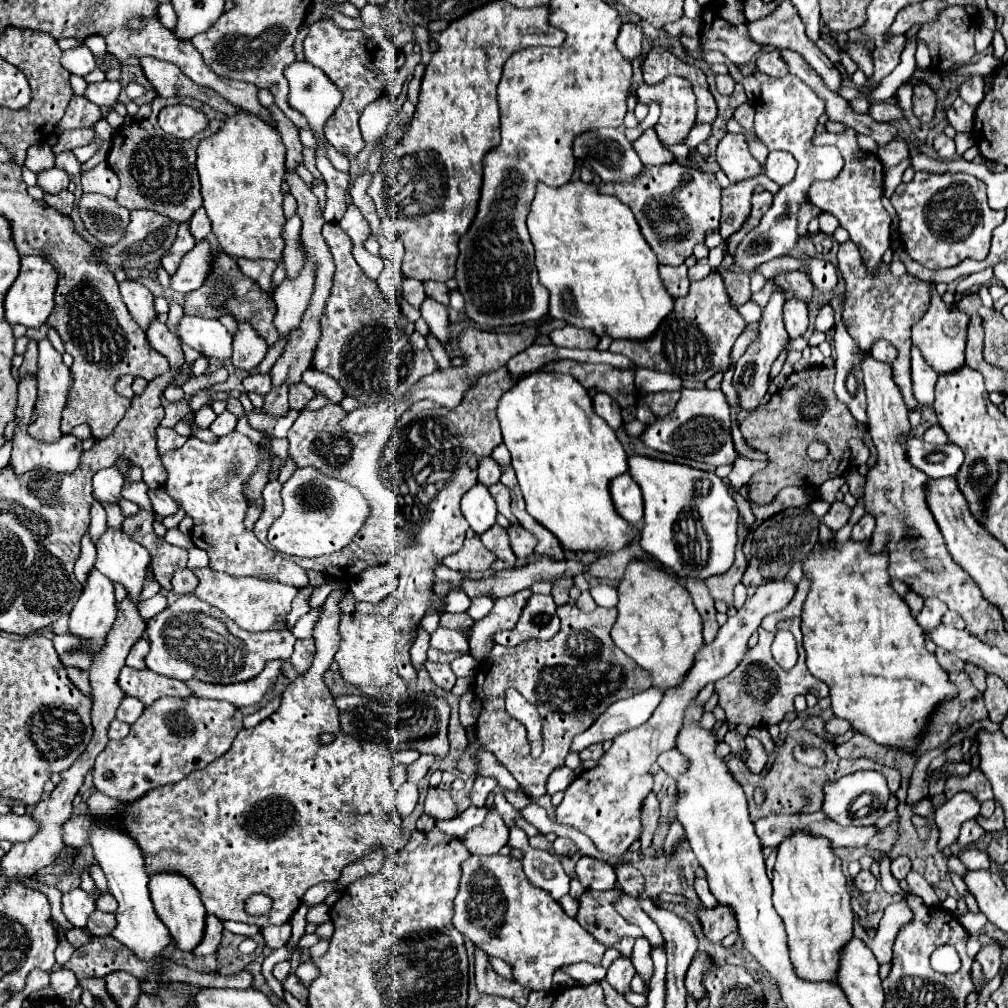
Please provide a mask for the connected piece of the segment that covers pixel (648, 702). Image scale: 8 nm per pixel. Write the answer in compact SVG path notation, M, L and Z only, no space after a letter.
M653 686L645 692L639 692L637 696L613 702L595 720L595 724L589 730L585 730L581 736L577 736L573 740L571 752L581 752L585 746L595 744L595 742L613 740L619 734L625 734L625 732L645 724L651 718L653 710L659 706L661 698L663 698L663 692L657 686Z

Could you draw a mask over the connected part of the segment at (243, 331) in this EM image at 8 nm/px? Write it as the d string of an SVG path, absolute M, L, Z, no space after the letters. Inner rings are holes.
M239 322L237 332L233 334L233 354L231 362L241 370L253 370L267 354L267 342L261 338L261 334L249 324Z

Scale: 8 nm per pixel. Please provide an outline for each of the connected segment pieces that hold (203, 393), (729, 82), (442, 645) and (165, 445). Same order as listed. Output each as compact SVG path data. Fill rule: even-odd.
M209 388L197 392L189 402L192 411L195 412L201 408L211 396L213 396L213 392Z
M729 74L717 75L717 90L721 94L731 94L735 86L735 80Z
M437 628L431 636L431 646L441 652L455 652L455 654L469 654L467 638L461 632L453 632L447 628Z
M165 426L157 428L157 448L159 448L159 454L167 454L169 450L181 448L185 442L187 442L187 438L175 434L173 428L165 428Z

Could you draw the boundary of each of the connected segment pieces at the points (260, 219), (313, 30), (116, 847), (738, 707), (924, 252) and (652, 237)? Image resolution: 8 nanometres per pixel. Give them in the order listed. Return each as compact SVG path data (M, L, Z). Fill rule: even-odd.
M237 112L235 116L227 116L213 136L203 138L199 142L195 166L201 180L203 206L213 224L213 234L221 250L237 258L239 256L249 260L269 258L279 262L285 246L281 238L281 228L285 224L283 192L281 192L281 184L285 182L285 144L281 140L281 134L273 126L259 120L257 116L249 112Z
M333 18L311 24L303 46L305 60L321 68L329 76L329 80L343 92L341 104L325 124L325 138L337 152L345 156L355 156L365 148L365 140L359 130L359 116L365 110L365 106L375 102L385 92L385 85L397 77L398 49L392 39L387 37L383 27L381 36L369 39L365 38L361 30L343 30L335 26Z
M97 824L93 828L91 846L93 846L93 854L95 854L101 870L107 876L111 894L119 902L117 926L113 930L113 936L121 944L131 948L141 960L157 960L157 958L161 958L161 952L171 942L171 936L169 936L169 930L165 928L165 924L155 914L155 908L151 904L149 888L147 888L149 878L145 874L141 850L119 828L111 828L107 824Z
M789 618L777 624L777 630L789 630L795 640L797 640L797 650L799 650L799 660L795 668L783 670L771 656L771 642L775 638L773 632L767 632L759 628L759 642L753 648L747 648L743 662L725 678L715 682L715 692L719 696L719 704L725 710L727 722L729 724L745 724L749 728L757 728L757 710L761 714L761 724L763 726L773 726L783 720L785 714L793 712L793 698L797 694L807 694L815 692L817 696L827 696L827 686L817 680L805 666L805 650L801 646L801 620L799 618Z
M915 172L911 182L901 182L891 196L899 214L899 234L909 256L931 270L953 268L965 258L985 260L991 232L1005 220L1005 212L987 206L987 186L963 172Z
M679 162L647 168L645 180L637 180L637 184L601 184L601 192L617 196L631 208L641 234L649 242L659 264L679 266L693 254L697 244L705 242L709 230L719 230L721 188L715 174L709 174L703 168L683 166Z

